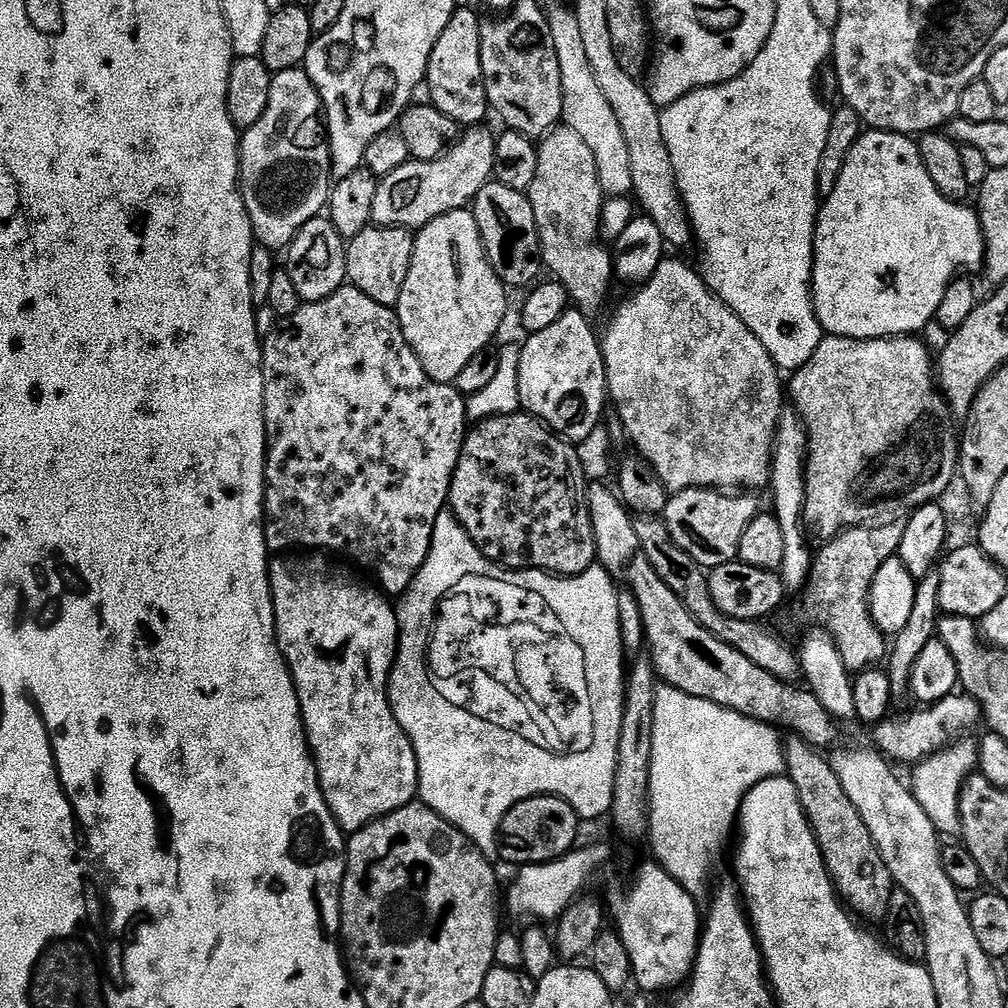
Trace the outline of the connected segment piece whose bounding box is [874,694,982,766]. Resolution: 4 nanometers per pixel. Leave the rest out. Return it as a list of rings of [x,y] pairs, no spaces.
[[[944,694],[933,708],[920,708],[909,716],[896,716],[875,725],[875,747],[889,761],[901,760],[907,766],[915,766],[920,761],[940,752],[949,744],[961,739],[976,723],[981,723],[982,707],[973,696],[967,694]]]

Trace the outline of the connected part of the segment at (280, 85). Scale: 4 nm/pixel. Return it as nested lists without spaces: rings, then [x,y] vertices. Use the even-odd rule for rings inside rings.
[[[301,71],[275,73],[265,113],[241,135],[240,184],[244,205],[251,220],[255,241],[272,252],[288,247],[309,220],[319,217],[327,207],[331,193],[331,149],[326,135],[327,121],[323,119],[323,104],[320,95],[311,90],[309,85],[302,86],[302,82],[304,76]]]

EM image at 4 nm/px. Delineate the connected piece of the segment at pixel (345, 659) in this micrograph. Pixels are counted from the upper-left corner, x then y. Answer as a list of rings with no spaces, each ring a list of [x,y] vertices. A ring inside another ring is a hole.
[[[276,558],[269,563],[268,581],[272,587],[272,605],[276,615],[276,642],[280,652],[288,663],[288,670],[296,684],[296,693],[300,699],[300,713],[304,719],[304,731],[308,733],[308,746],[316,762],[316,773],[320,779],[320,789],[326,798],[326,806],[332,811],[332,817],[340,825],[341,832],[351,834],[362,830],[378,818],[413,803],[420,791],[418,778],[418,758],[410,738],[402,730],[398,718],[394,718],[388,701],[388,680],[392,676],[392,665],[396,662],[396,650],[400,646],[401,619],[393,601],[383,591],[372,588],[332,588],[332,568],[326,561],[296,560],[287,564],[284,558]]]

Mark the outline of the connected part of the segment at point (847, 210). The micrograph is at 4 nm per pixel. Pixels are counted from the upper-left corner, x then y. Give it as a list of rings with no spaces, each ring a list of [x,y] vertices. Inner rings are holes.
[[[865,131],[865,136],[856,140],[856,145],[848,152],[832,193],[823,197],[816,217],[816,237],[812,239],[812,305],[820,327],[829,336],[845,336],[851,340],[884,340],[887,336],[916,336],[936,319],[938,306],[946,298],[946,290],[953,280],[961,275],[960,268],[984,267],[984,231],[980,225],[980,214],[975,207],[967,208],[967,203],[948,199],[939,192],[923,164],[918,143],[913,137],[902,132]]]

